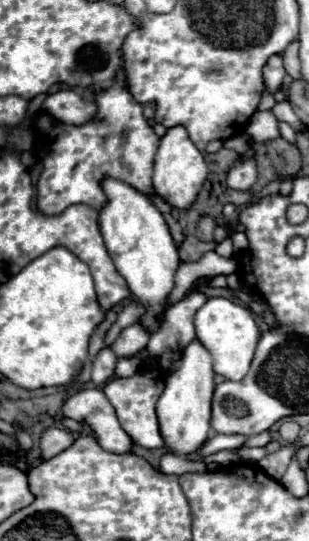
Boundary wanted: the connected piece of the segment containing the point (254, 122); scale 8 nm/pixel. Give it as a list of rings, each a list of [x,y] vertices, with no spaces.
[[[266,110],[266,112],[254,112],[248,120],[248,126],[246,126],[246,134],[254,140],[254,142],[266,142],[266,140],[272,140],[272,138],[278,138],[280,132],[278,132],[278,120],[276,116]]]

